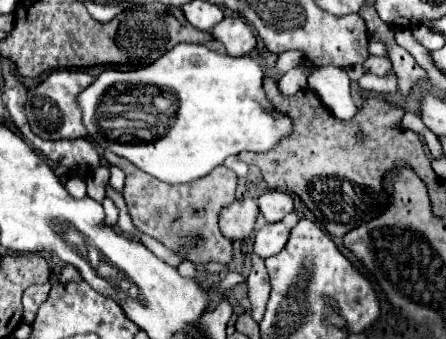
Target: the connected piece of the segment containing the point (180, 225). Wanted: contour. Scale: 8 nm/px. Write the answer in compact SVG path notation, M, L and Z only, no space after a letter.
M105 150L104 158L110 165L120 166L126 174L126 184L124 184L124 198L128 204L128 212L132 216L134 226L158 242L162 242L166 248L180 252L188 248L186 260L194 264L202 262L222 262L230 264L232 262L232 240L222 236L218 230L218 214L220 208L226 204L232 204L236 186L238 186L238 176L226 168L220 166L216 172L210 172L204 176L204 180L196 180L192 184L162 184L154 176L148 176L146 172L140 172L136 166L128 164L128 160L117 156L113 152Z

